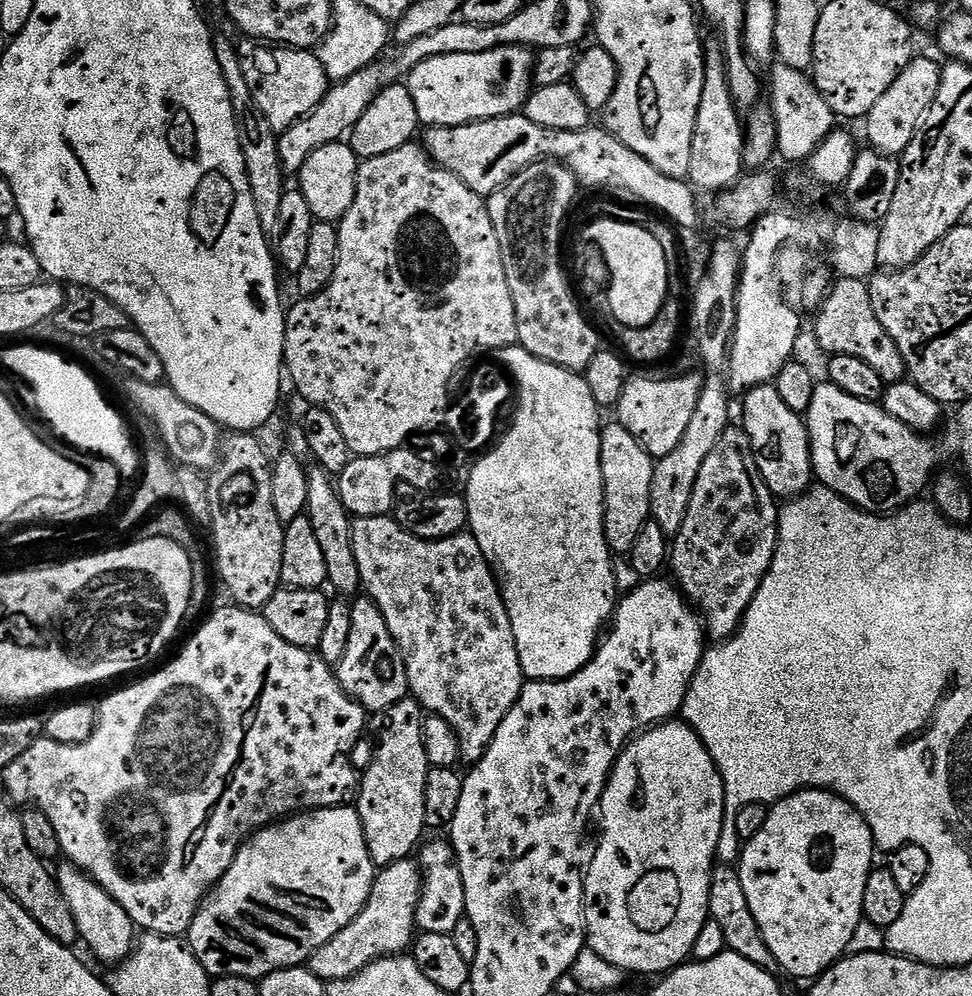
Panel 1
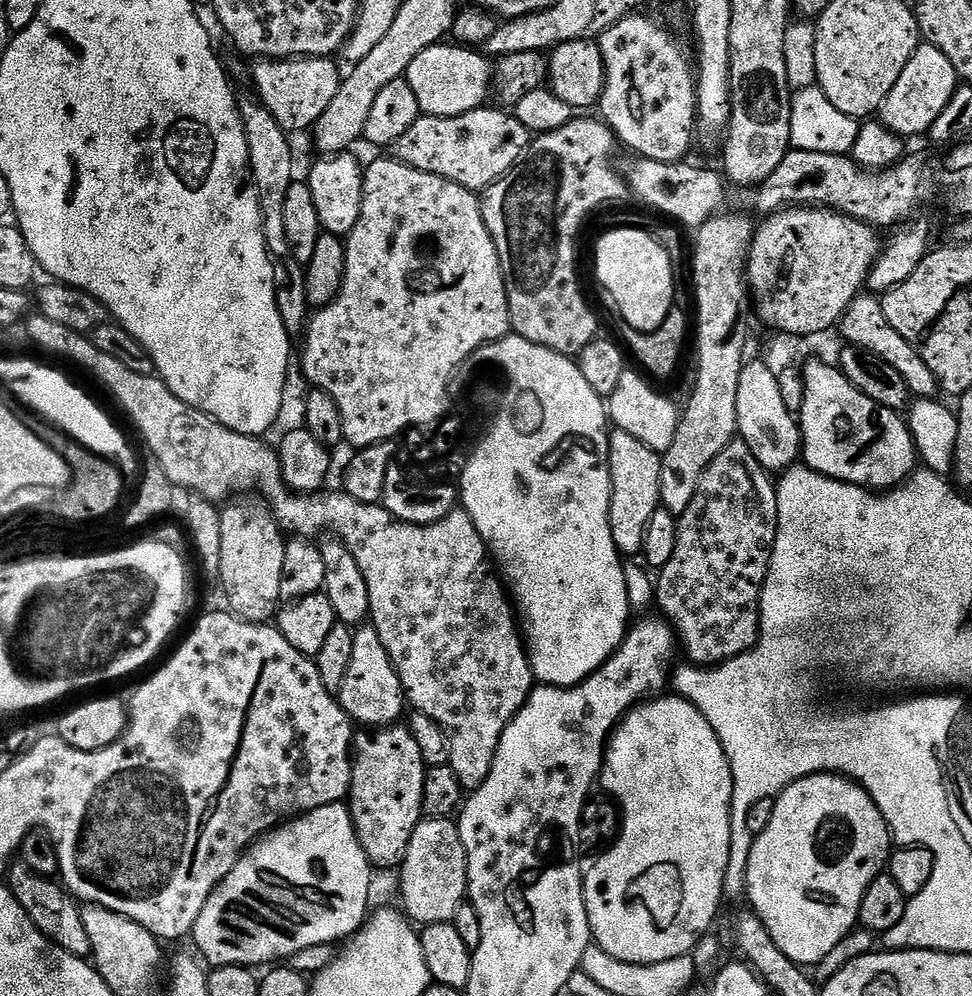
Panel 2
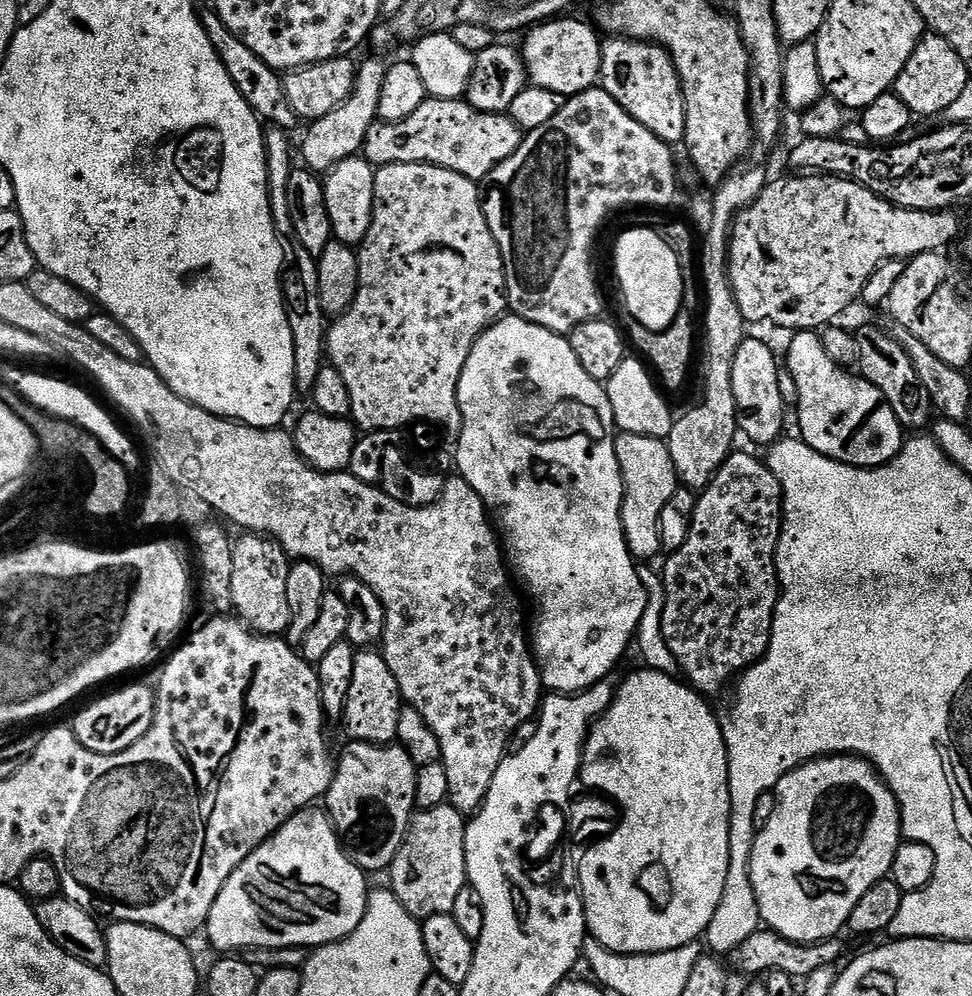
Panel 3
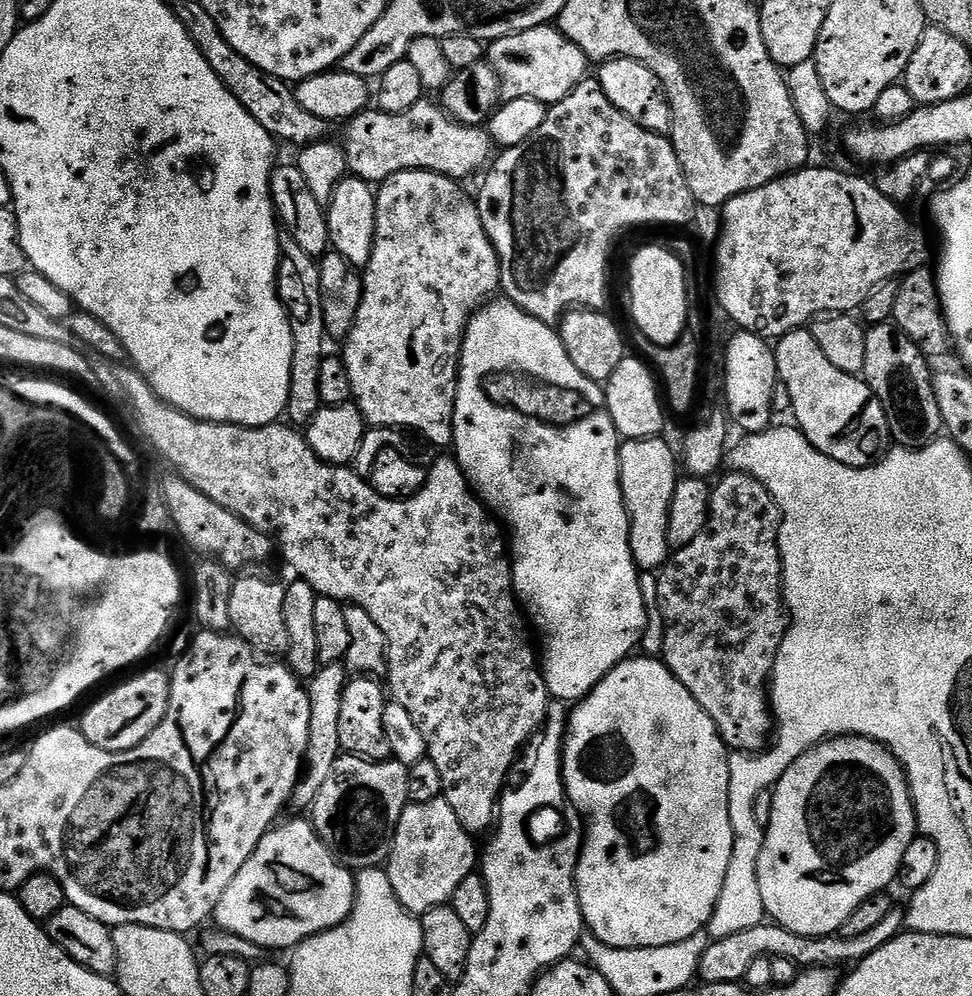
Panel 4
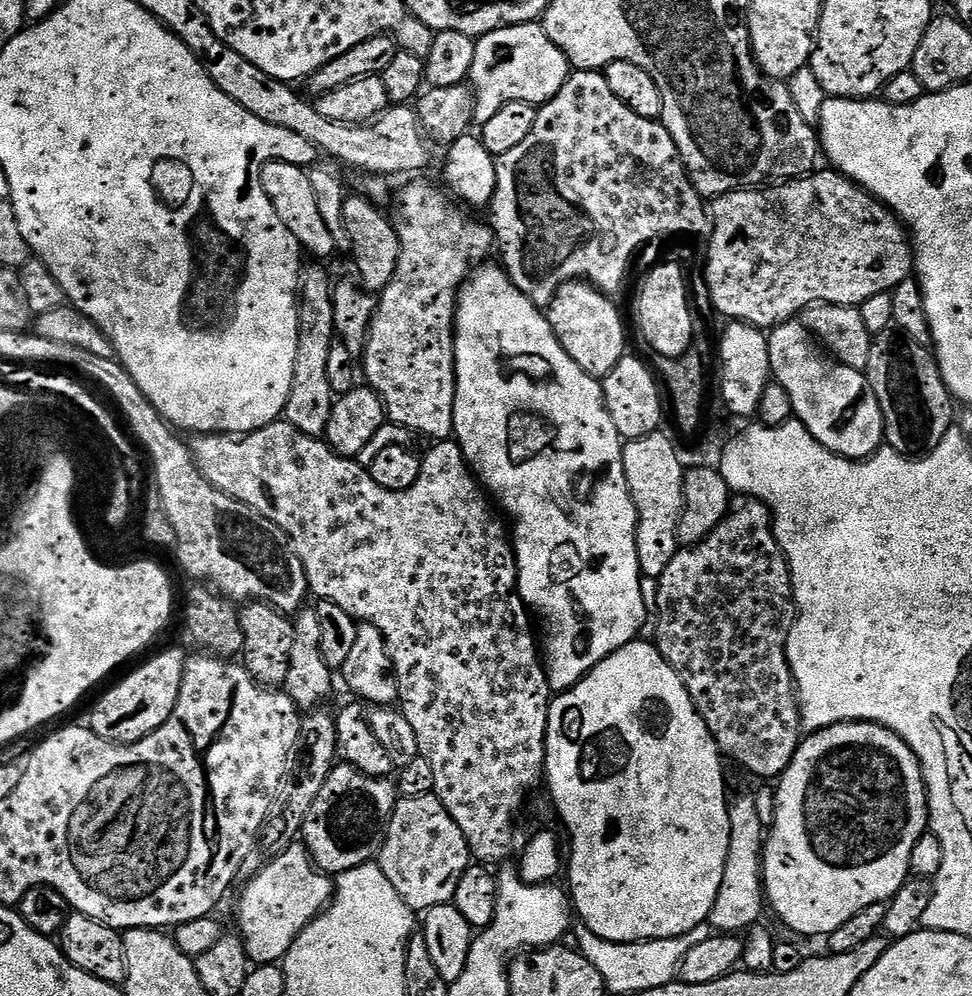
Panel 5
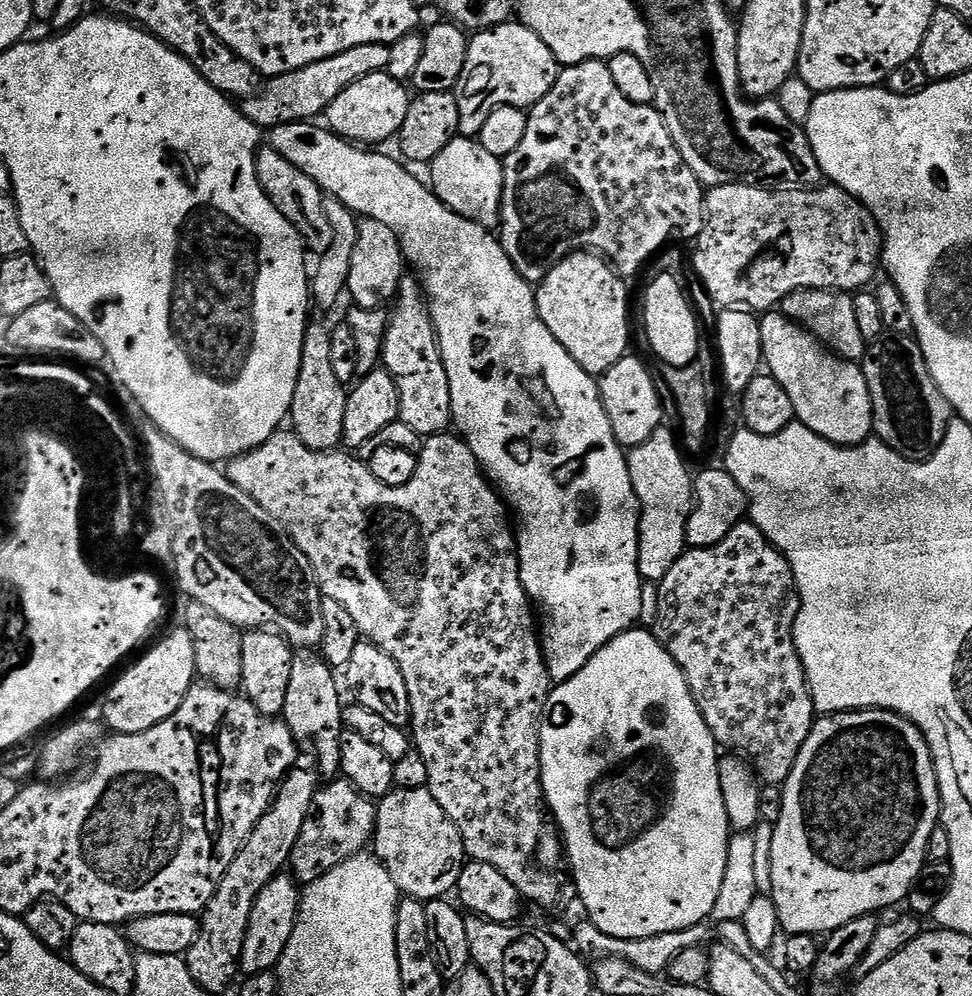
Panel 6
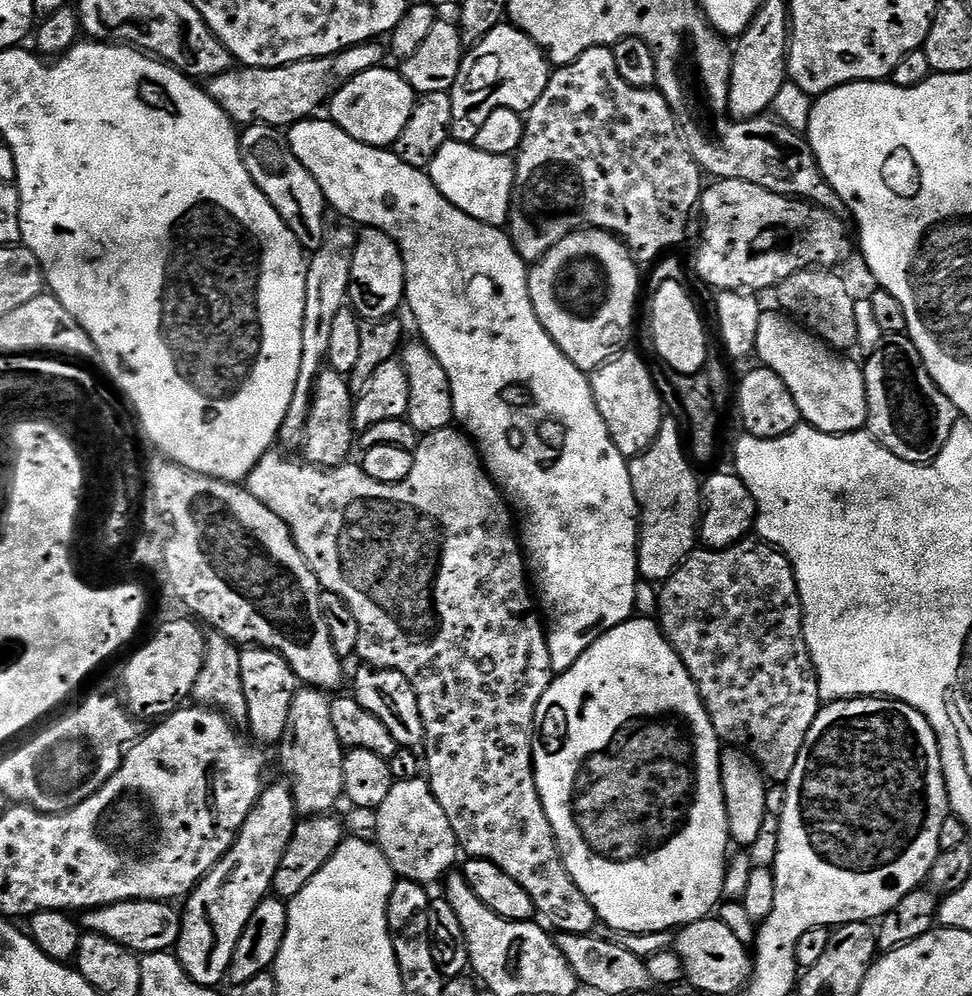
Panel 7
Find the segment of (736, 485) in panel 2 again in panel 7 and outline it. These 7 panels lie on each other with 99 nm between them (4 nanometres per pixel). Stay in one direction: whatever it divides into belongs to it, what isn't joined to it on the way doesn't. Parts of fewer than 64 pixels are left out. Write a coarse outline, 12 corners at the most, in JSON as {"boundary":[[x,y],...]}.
{"boundary":[[696,550],[658,623],[772,782],[820,713],[788,557]]}

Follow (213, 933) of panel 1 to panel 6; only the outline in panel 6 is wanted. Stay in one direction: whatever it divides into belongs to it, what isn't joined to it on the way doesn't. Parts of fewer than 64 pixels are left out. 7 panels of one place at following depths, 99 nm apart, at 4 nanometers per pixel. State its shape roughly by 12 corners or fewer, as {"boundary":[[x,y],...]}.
{"boundary":[[288,874],[258,894],[238,965],[271,972],[290,942],[301,889]]}

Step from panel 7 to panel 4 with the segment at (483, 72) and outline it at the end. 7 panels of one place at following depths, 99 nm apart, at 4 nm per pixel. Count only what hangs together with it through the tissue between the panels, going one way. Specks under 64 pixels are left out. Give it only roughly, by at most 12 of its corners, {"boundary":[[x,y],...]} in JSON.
{"boundary":[[551,23],[491,41],[501,101],[549,106],[589,75]]}

